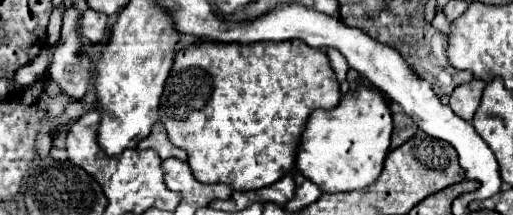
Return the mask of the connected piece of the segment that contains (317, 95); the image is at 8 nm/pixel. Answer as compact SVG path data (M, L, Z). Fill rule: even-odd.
M301 40L221 44L197 42L177 52L165 92L161 96L159 118L173 144L187 150L189 166L197 180L227 182L235 190L259 190L289 174L295 166L297 144L307 118L317 108L333 108L341 100L339 80L323 50Z

